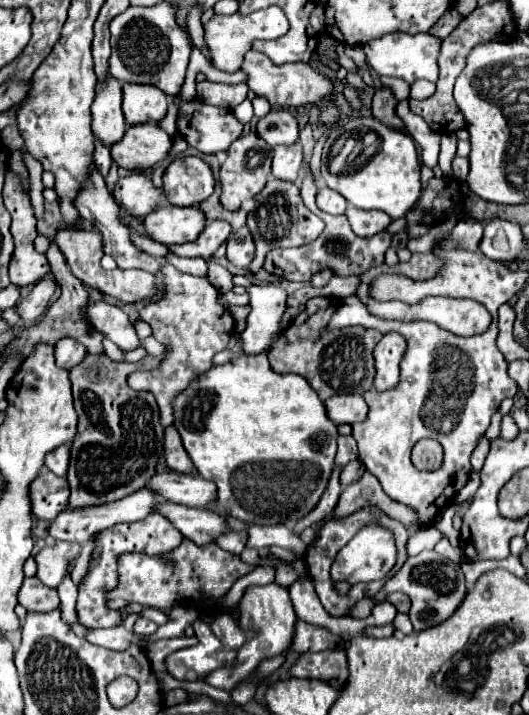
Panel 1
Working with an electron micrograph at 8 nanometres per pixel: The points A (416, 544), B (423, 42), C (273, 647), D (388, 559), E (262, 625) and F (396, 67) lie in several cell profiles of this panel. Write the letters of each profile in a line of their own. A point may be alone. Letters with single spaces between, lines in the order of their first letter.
A
B F
C E
D

